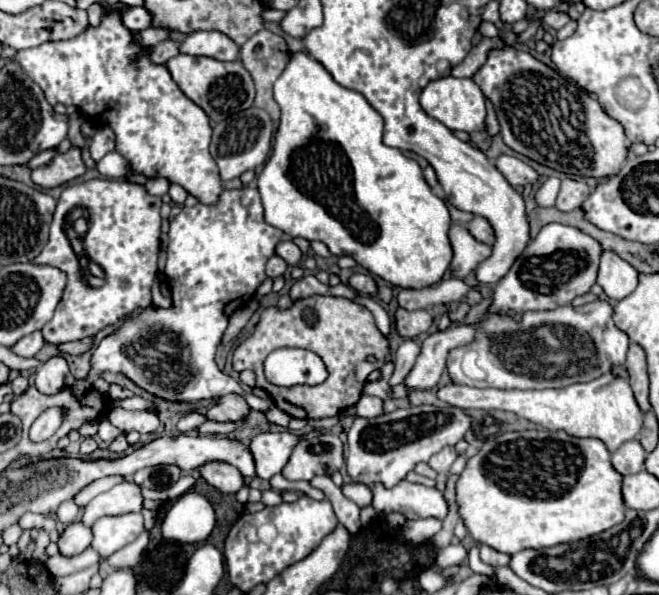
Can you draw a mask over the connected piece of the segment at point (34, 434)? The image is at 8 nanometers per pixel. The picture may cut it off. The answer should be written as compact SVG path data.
M51 408L51 410L45 410L31 426L31 440L33 442L41 442L41 440L47 440L49 436L55 434L55 430L63 424L63 418L67 418L67 412L63 408Z

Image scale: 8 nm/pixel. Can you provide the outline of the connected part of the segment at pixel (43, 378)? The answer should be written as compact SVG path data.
M55 356L51 360L47 360L43 366L37 368L37 374L35 374L35 386L41 394L59 394L59 390L63 390L67 384L65 384L65 376L67 376L69 368L67 368L67 362L65 358L61 356Z

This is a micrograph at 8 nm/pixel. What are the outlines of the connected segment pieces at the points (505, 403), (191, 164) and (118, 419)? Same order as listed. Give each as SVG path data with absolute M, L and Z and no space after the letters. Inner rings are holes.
M603 374L591 382L571 384L557 390L495 390L495 388L471 388L449 382L437 390L437 398L457 408L483 408L483 410L507 410L521 418L527 418L547 430L563 430L577 438L599 438L609 452L615 452L623 442L635 438L643 428L643 412L635 402L625 376Z
M107 14L101 18L99 28L87 28L73 40L59 40L59 42L45 42L37 48L19 50L13 60L21 64L25 74L29 74L45 92L47 102L55 106L57 102L69 106L77 106L79 112L91 124L109 124L117 134L117 152L123 154L131 170L145 174L147 178L163 176L171 184L183 186L191 196L199 202L219 202L219 194L225 190L219 178L219 168L209 154L211 142L211 124L207 114L195 106L181 90L175 86L169 70L165 66L151 64L149 56L133 62L137 56L139 46L131 42L131 30L127 30L119 18L119 14Z
M115 408L111 410L109 422L113 426L117 426L119 430L137 430L141 434L147 432L155 432L159 426L159 418L153 412L145 412L145 410L125 410L125 408Z

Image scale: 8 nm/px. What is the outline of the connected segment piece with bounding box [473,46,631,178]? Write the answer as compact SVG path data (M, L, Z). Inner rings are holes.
M507 46L503 50L491 50L487 62L473 76L473 82L483 90L483 94L493 102L503 142L515 152L549 166L557 172L575 174L575 176L593 176L607 178L619 174L621 166L629 158L629 146L623 126L605 114L595 98L591 98L583 88L579 88L573 80L561 78L553 68L545 66L529 52Z

